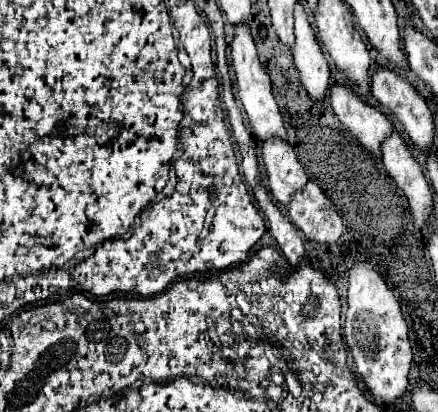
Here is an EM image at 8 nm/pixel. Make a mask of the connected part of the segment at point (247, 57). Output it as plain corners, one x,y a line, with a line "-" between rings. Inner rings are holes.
247,19
245,21
239,21
233,27
235,27
235,39
231,43
233,69
235,69
237,87
239,87
239,99
241,99
243,107
245,107
245,113
247,113
247,117
251,121
253,133
261,141
267,141
267,137
273,137
273,135
279,135
279,137
287,139
287,131
285,131
285,125
283,125
283,117
281,117
279,107
277,107
277,101
275,101
275,97
271,93
269,75
265,73
265,69
261,67
259,57
257,57
257,49
255,49
251,31
249,31
249,21

